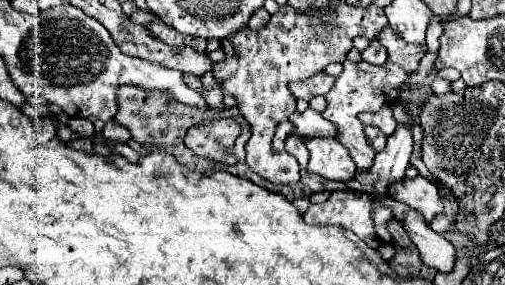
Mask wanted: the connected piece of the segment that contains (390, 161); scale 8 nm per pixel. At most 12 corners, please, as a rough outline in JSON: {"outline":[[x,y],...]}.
{"outline":[[398,126],[368,172],[346,186],[372,196],[404,180],[412,134]]}

